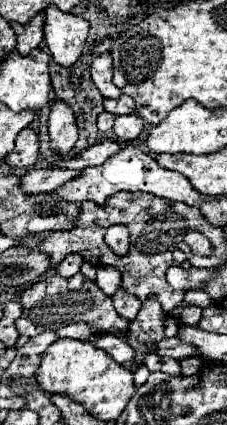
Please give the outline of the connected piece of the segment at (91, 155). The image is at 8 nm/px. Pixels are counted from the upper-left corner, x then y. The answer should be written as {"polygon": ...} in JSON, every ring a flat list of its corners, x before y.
{"polygon":[[102,140,94,146,90,146,88,150,84,150,82,154,78,156,72,156,72,158,62,158,56,166,58,168,74,168,74,170,82,170,82,168,88,168,88,166,98,166,102,164,108,156,114,156,116,152,120,152,120,144,114,142,114,140]]}

